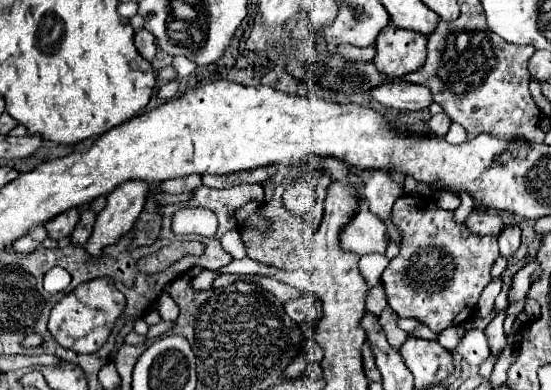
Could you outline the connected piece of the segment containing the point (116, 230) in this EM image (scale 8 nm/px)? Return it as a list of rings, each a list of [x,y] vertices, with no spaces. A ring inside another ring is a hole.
[[[127,181],[115,187],[115,191],[107,197],[107,207],[97,215],[93,235],[85,245],[93,257],[99,257],[103,247],[115,243],[133,227],[133,221],[145,207],[147,195],[149,183],[145,181]]]

